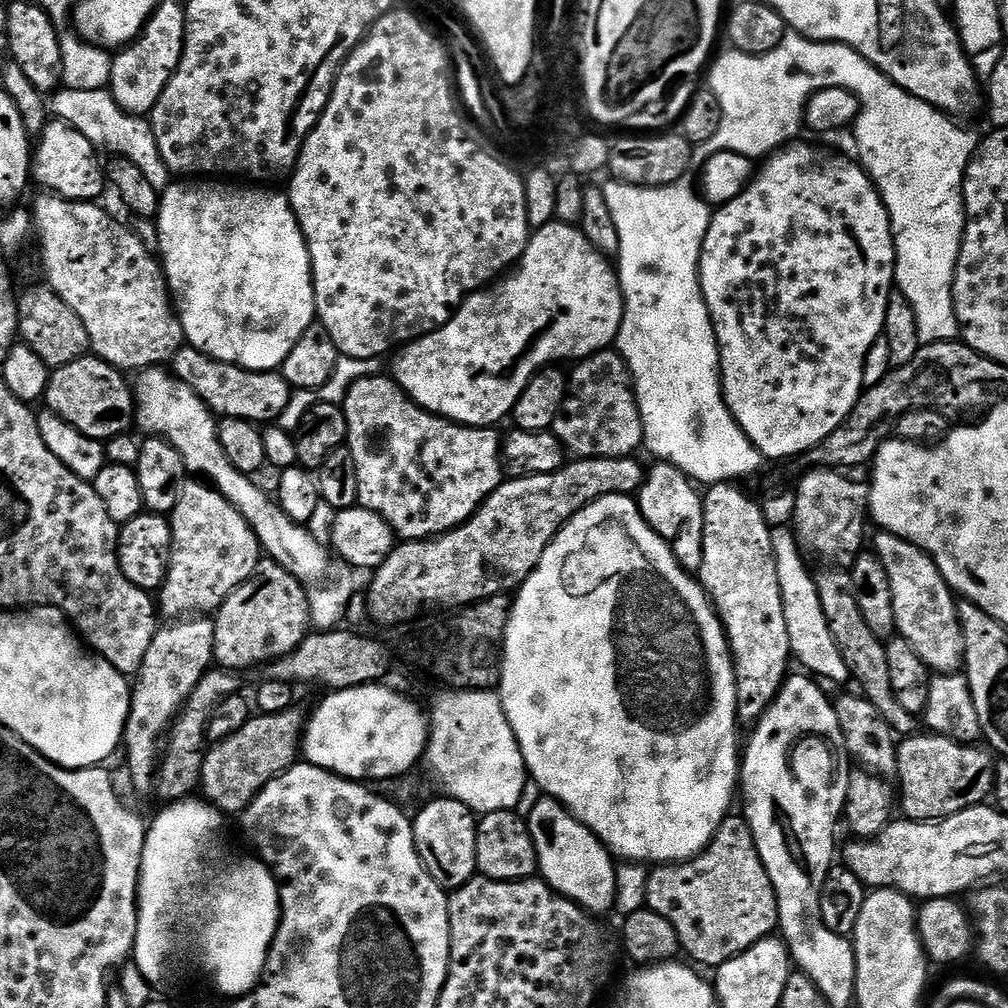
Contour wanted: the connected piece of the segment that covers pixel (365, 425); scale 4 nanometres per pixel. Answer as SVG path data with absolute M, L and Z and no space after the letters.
M364 376L354 381L342 399L348 427L346 446L354 458L354 470L358 470L358 504L366 510L374 510L401 541L431 540L465 524L482 502L504 483L502 436L492 426L471 428L428 412L422 405L415 404L395 379L385 376Z

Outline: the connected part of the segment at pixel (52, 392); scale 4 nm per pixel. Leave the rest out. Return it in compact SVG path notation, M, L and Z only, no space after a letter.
M89 354L61 368L51 369L42 400L48 403L45 404L47 411L86 434L86 438L107 442L129 431L136 418L136 394L130 380L124 376L127 375L121 369Z

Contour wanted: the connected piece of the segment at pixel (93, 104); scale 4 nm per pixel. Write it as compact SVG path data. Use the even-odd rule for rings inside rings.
M63 87L51 97L50 108L57 119L80 130L98 150L114 152L113 155L138 167L156 192L164 192L172 183L172 173L158 151L157 136L151 121L123 111L109 89L76 90Z

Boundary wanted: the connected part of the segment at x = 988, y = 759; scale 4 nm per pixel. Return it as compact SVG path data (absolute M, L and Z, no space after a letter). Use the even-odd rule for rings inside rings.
M913 734L907 738L899 741L896 756L897 756L897 770L895 772L895 779L900 779L900 788L898 784L898 808L900 808L905 817L909 820L919 820L921 822L931 822L934 820L942 820L945 816L953 816L967 808L973 808L975 804L985 803L993 795L994 792L994 756L987 747L977 746L976 744L965 744L958 740L951 740L945 736L938 736L935 734Z

